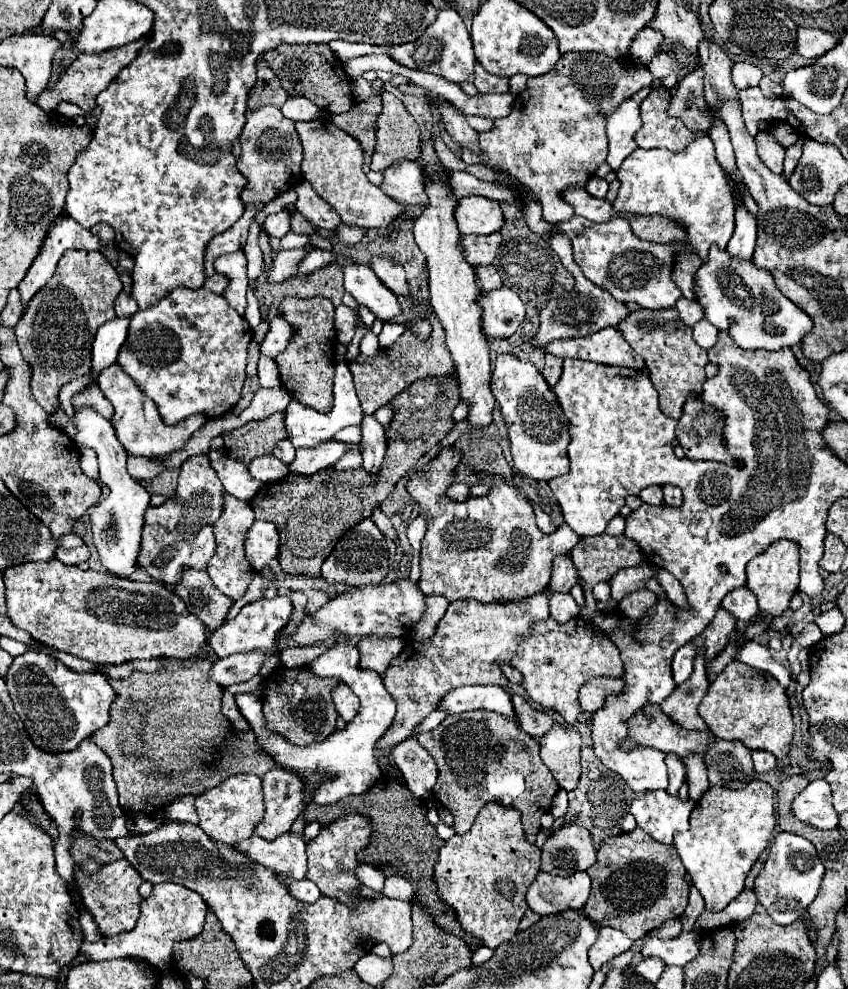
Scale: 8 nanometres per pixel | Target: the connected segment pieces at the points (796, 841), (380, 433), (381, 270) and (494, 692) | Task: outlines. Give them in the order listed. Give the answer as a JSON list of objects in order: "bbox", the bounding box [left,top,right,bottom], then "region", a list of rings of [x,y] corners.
[{"bbox":[754,833,824,925],"region":[[[778,833],[768,849],[766,863],[760,875],[756,877],[754,891],[758,895],[758,901],[770,913],[770,917],[780,925],[788,925],[800,919],[806,907],[814,901],[822,883],[822,875],[824,865],[818,859],[816,847],[808,839],[794,833]]]},{"bbox":[362,415,386,475],"region":[[[364,415],[362,419],[362,457],[364,457],[364,469],[372,475],[380,471],[380,463],[384,459],[386,451],[386,431],[384,427],[374,419],[374,415]]]},{"bbox":[372,257,412,299],"region":[[[376,257],[372,259],[372,269],[374,273],[380,277],[380,281],[390,287],[390,291],[394,291],[396,295],[402,295],[406,299],[412,297],[410,293],[410,287],[406,283],[406,275],[404,275],[404,269],[398,261],[394,259],[382,259],[382,257]]]},{"bbox":[440,685,518,721],"region":[[[498,685],[458,687],[456,691],[450,691],[440,701],[440,709],[450,715],[464,713],[464,711],[476,711],[476,709],[488,709],[494,713],[502,713],[512,721],[518,721],[512,701],[510,701],[510,693]]]}]

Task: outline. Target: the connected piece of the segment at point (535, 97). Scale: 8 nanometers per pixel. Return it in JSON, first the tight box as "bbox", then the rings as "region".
{"bbox":[460,53,652,223],"region":[[[564,53],[560,55],[554,69],[540,77],[530,77],[526,89],[516,95],[512,113],[508,117],[496,119],[490,131],[478,133],[480,153],[470,151],[468,147],[460,149],[460,157],[468,165],[484,165],[490,169],[500,169],[524,185],[528,185],[542,203],[542,219],[546,223],[560,223],[574,217],[574,209],[562,201],[560,193],[564,187],[588,181],[600,163],[606,161],[608,153],[608,137],[606,137],[606,119],[608,115],[620,107],[630,95],[638,93],[642,87],[652,85],[652,77],[644,65],[622,63],[604,53]]]}

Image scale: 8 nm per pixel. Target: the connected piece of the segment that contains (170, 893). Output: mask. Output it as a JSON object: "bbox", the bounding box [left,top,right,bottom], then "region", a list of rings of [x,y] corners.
{"bbox":[80,883,206,967],"region":[[[160,883],[154,885],[154,893],[142,901],[142,913],[136,923],[136,927],[128,933],[120,933],[116,937],[102,937],[96,943],[84,941],[80,945],[80,955],[86,957],[86,961],[104,961],[104,959],[114,959],[114,957],[140,957],[154,967],[164,967],[170,961],[172,945],[176,941],[184,939],[194,939],[200,935],[204,927],[204,917],[206,917],[206,903],[204,899],[186,887],[180,887],[176,883]]]}

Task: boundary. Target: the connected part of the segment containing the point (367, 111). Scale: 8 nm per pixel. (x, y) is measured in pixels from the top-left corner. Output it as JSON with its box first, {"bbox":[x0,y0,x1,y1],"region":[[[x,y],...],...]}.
{"bbox":[330,79,384,171],"region":[[[380,79],[372,81],[372,97],[356,103],[348,113],[330,115],[332,123],[342,131],[348,131],[364,151],[364,171],[370,171],[370,159],[376,143],[376,119],[382,111],[382,91],[384,83]]]}

